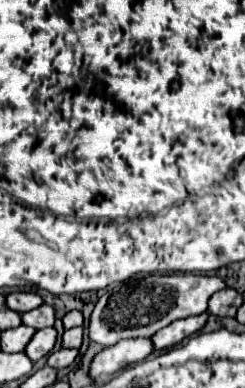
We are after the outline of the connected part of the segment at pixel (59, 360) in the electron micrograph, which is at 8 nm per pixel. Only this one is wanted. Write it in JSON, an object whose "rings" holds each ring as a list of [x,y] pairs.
{"rings":[[[58,350],[58,352],[52,352],[52,354],[48,356],[48,362],[46,362],[46,364],[48,364],[50,368],[60,370],[60,368],[70,366],[76,356],[78,356],[78,350]]]}

